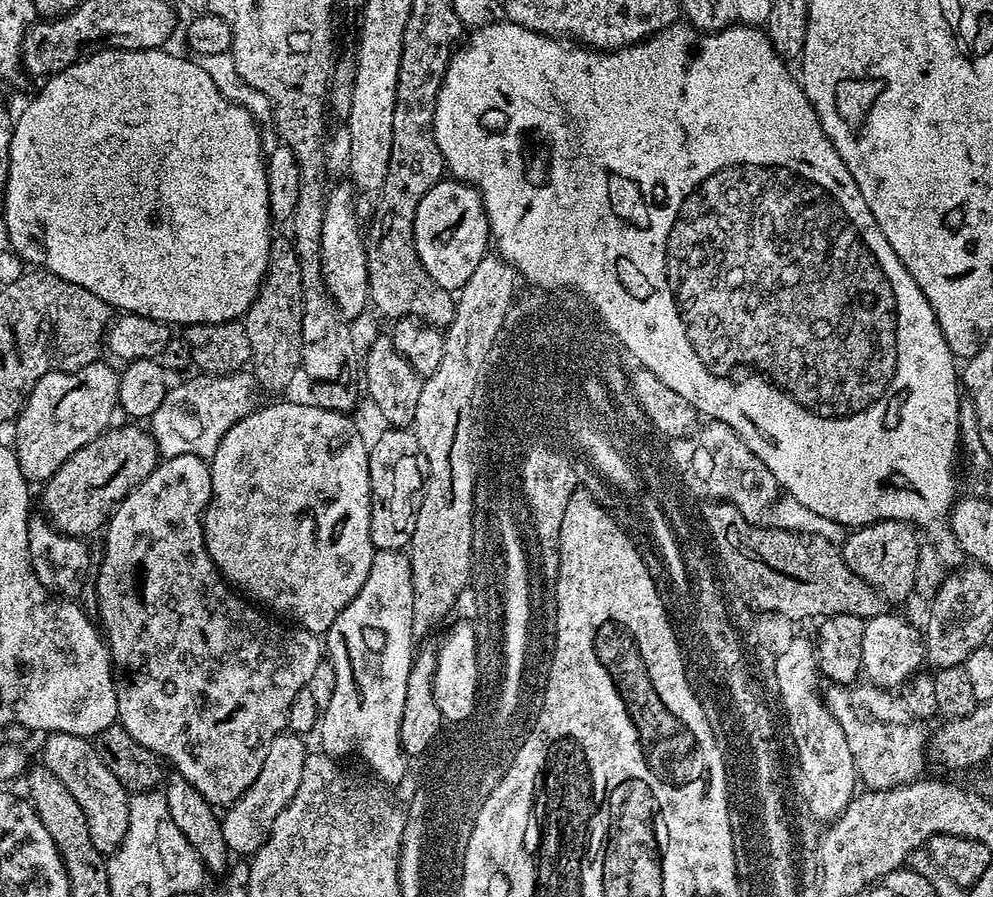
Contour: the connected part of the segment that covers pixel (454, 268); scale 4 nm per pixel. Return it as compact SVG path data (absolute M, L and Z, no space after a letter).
M455 178L438 181L430 194L418 202L414 238L422 266L426 266L430 278L434 278L438 286L455 293L471 284L474 270L478 270L490 248L488 214L480 197L480 189Z

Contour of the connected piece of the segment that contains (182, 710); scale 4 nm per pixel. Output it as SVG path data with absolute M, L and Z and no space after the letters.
M184 454L182 456L169 456L167 458L161 459L157 463L155 472L150 473L150 475L145 478L145 480L131 492L127 498L124 499L123 503L118 505L116 511L109 516L106 531L103 533L104 536L104 562L99 563L98 573L94 578L94 588L96 584L96 604L98 607L104 611L104 624L102 623L103 631L106 633L106 643L110 649L110 655L114 661L115 667L120 668L124 671L124 677L121 675L118 680L118 710L120 711L118 720L119 723L124 725L124 729L128 731L134 739L138 742L142 742L142 746L146 746L150 751L156 753L157 756L163 758L169 765L173 764L175 771L180 773L182 778L186 779L188 782L192 783L200 792L204 795L209 803L213 806L231 806L236 803L237 800L244 794L245 791L253 782L258 778L260 771L262 770L266 758L268 757L268 751L270 746L274 742L276 736L281 735L289 727L288 719L290 718L291 708L293 705L300 700L304 687L311 682L312 679L316 676L316 671L320 668L320 652L322 656L322 640L319 635L315 632L307 632L304 628L299 626L289 626L287 623L281 622L279 619L273 618L271 615L265 614L255 603L249 602L239 591L233 590L228 581L224 579L220 574L220 569L217 568L216 563L212 561L211 554L208 553L208 546L204 541L204 514L208 511L208 504L212 501L212 469L210 467L209 461L198 458L192 454Z

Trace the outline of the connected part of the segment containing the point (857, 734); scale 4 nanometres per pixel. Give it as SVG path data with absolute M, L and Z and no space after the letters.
M859 686L829 687L826 707L832 713L832 719L838 722L842 734L852 751L852 759L862 769L862 784L865 789L890 789L900 785L911 784L921 775L920 767L924 764L924 748L926 752L926 736L916 720L902 713L899 703L891 691L875 686L858 688Z

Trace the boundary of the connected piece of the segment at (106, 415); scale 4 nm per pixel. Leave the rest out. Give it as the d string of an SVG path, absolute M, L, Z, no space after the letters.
M99 360L74 372L47 372L35 384L23 410L14 422L16 460L19 462L19 468L22 470L25 480L29 483L47 482L74 452L92 442L111 427L112 416L117 413L119 407L120 374L118 370L115 371L105 362Z

